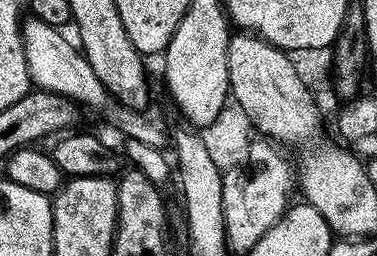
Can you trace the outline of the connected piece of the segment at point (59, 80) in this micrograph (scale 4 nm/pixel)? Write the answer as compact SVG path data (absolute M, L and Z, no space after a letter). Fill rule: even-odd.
M29 17L21 25L22 48L25 49L26 68L29 69L32 84L43 91L51 91L55 94L64 95L76 101L78 104L85 104L95 111L103 111L103 117L108 125L120 131L127 139L136 139L144 145L153 145L160 149L166 148L169 143L169 131L167 135L167 123L163 115L154 109L146 111L134 111L132 107L126 107L124 103L112 99L97 75L89 65L82 52L63 35L60 28L46 25L40 19Z

